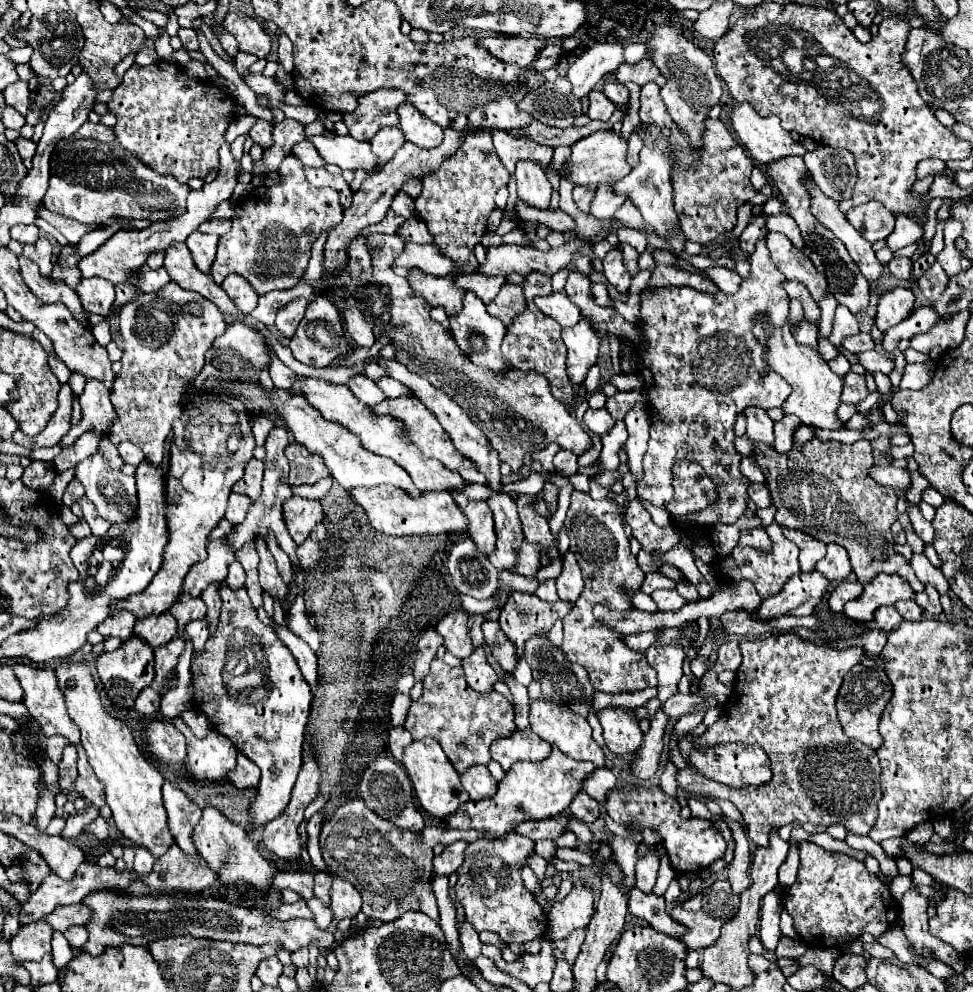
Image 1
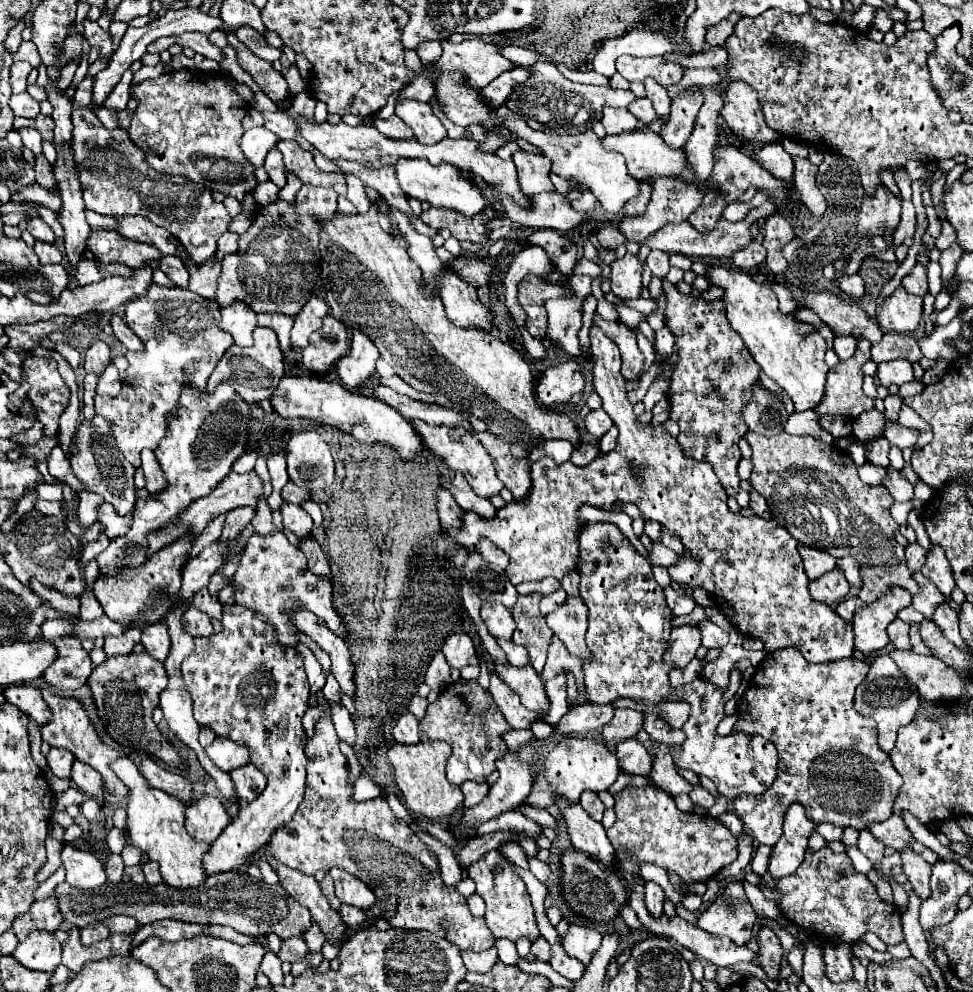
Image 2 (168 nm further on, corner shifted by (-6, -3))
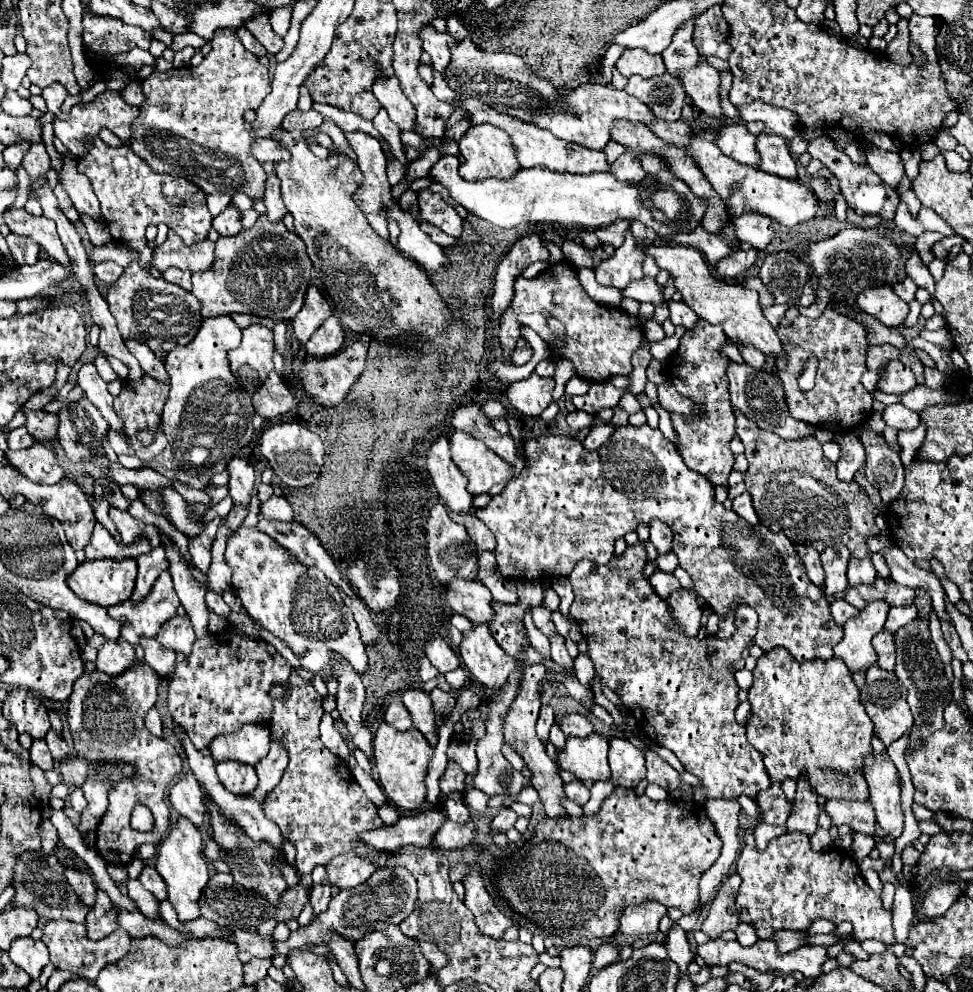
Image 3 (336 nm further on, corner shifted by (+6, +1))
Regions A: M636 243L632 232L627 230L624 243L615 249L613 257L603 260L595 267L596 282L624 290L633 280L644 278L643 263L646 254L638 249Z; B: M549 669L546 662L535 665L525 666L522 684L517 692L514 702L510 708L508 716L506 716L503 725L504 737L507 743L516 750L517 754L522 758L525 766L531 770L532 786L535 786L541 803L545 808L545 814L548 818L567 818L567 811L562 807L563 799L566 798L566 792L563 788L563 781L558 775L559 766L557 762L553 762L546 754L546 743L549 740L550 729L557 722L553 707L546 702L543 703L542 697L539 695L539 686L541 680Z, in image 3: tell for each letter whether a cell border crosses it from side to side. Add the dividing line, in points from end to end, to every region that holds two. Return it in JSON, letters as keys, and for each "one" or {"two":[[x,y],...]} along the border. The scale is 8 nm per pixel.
{"A":"one","B":{"two":[[542,702],[536,716],[535,729],[539,740],[545,745]]}}

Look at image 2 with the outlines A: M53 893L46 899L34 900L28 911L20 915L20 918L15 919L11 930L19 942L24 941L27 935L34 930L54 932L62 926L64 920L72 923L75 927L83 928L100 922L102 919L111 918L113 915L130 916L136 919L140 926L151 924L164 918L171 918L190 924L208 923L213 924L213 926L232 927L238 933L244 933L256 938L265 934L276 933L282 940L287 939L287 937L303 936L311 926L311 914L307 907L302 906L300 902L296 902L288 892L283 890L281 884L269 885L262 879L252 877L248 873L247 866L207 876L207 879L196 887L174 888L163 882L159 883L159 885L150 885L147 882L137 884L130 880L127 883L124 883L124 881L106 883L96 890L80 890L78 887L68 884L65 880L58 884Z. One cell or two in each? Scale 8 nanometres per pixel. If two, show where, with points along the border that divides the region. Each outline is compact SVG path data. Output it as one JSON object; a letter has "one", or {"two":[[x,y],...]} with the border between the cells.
{"A":{"two":[[54,893],[60,914],[65,919]]}}

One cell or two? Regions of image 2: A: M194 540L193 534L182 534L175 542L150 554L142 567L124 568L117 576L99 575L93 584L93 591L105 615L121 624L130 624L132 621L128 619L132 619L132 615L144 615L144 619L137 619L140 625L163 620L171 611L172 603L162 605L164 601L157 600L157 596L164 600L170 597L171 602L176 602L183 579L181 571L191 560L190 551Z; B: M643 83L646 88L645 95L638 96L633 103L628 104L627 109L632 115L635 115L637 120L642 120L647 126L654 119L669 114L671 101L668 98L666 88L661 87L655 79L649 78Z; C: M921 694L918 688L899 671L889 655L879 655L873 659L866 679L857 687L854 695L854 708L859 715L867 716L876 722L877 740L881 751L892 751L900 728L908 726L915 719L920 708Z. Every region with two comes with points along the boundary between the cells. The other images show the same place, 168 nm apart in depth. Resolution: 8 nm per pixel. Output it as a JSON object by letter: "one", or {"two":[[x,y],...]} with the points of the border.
{"A":"one","B":{"two":[[644,96],[651,103],[653,110],[660,116]]},"C":"one"}

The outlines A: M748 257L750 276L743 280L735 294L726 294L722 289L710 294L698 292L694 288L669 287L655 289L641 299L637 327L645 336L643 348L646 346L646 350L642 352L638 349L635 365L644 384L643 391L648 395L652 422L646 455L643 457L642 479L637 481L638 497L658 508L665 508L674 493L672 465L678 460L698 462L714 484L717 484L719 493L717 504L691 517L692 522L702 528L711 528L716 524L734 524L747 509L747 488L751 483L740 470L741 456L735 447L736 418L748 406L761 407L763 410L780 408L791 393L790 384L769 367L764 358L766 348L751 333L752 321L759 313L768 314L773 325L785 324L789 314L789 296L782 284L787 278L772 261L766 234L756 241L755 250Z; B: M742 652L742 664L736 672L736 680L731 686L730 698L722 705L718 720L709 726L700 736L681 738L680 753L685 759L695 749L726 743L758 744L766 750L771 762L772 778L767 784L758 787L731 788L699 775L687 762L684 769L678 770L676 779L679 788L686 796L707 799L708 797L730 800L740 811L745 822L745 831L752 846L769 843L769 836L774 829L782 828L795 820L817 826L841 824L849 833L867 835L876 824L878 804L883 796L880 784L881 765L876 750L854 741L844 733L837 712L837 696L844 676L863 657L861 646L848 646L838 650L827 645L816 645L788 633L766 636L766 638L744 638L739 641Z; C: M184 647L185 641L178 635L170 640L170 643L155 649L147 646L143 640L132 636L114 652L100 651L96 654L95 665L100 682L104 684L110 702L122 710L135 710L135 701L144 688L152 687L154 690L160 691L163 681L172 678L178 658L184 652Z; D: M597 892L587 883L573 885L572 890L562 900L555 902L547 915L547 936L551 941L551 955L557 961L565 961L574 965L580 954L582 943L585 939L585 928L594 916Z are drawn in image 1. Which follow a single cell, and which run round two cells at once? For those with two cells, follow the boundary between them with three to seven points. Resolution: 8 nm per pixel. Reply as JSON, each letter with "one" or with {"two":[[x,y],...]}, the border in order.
{"A":"one","B":"one","C":{"two":[[154,649],[154,677],[151,686]]},"D":{"two":[[584,929],[578,928],[561,939],[553,939],[551,941]]}}

